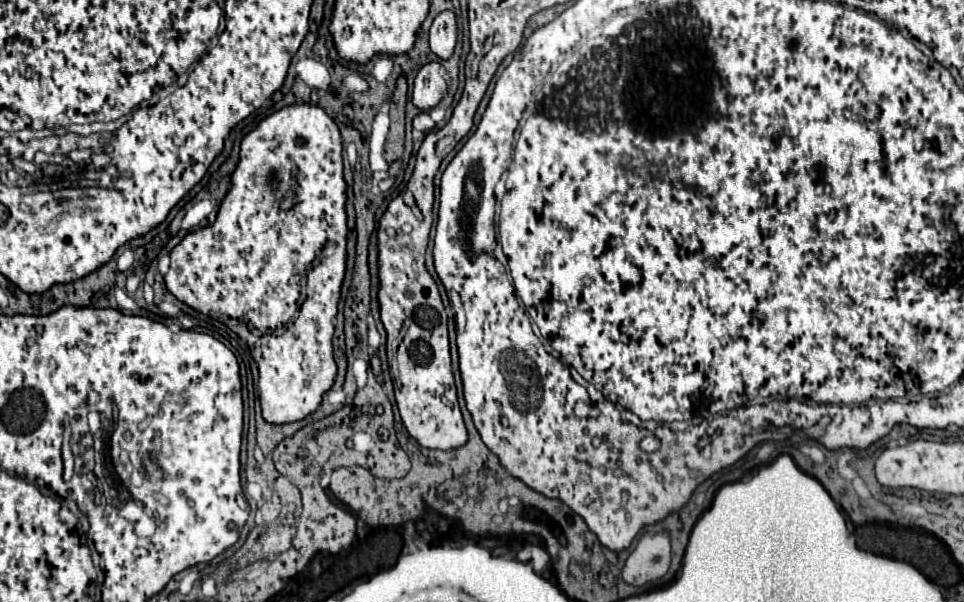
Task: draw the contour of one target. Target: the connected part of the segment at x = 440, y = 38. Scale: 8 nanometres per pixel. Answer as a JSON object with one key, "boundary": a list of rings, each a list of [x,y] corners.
{"boundary":[[[442,11],[430,27],[430,49],[440,59],[446,61],[456,45],[456,15],[452,11]]]}

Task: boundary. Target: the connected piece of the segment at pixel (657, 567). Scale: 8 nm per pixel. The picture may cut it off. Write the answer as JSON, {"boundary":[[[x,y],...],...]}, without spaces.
{"boundary":[[[668,533],[644,535],[624,563],[622,579],[628,585],[646,585],[660,579],[670,567]]]}

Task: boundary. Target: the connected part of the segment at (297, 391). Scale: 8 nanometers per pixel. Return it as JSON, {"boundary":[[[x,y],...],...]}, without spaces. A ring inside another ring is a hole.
{"boundary":[[[294,103],[272,113],[242,139],[240,159],[230,177],[230,189],[220,203],[216,221],[188,233],[170,251],[170,269],[164,275],[168,291],[188,307],[218,319],[248,343],[260,371],[258,397],[262,415],[270,425],[306,419],[320,407],[324,393],[334,385],[332,321],[338,311],[346,271],[346,183],[342,153],[340,131],[320,105]],[[326,243],[334,245],[334,253],[314,263]],[[304,273],[306,295],[300,299],[300,277]]]}

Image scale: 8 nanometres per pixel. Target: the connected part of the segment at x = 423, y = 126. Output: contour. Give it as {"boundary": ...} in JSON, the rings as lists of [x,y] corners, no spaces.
{"boundary":[[[418,113],[418,115],[414,117],[414,121],[412,121],[412,127],[414,127],[414,129],[418,129],[418,131],[428,133],[428,131],[432,131],[436,125],[434,125],[434,121],[430,119],[430,115],[428,115],[428,113]]]}

